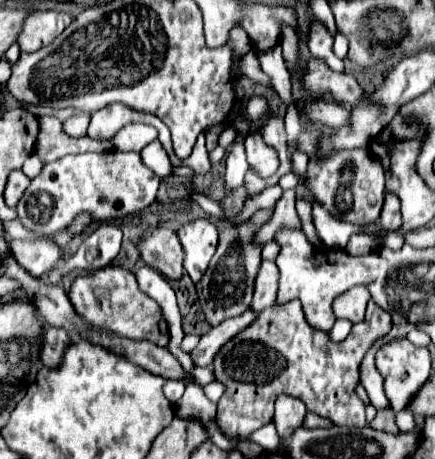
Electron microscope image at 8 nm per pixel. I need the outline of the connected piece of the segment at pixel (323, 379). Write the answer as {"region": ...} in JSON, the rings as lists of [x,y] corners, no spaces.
{"region":[[[299,301],[261,311],[255,325],[223,345],[213,361],[215,379],[227,387],[217,403],[219,427],[231,437],[245,439],[273,421],[275,399],[281,393],[299,397],[307,405],[307,411],[327,417],[333,425],[365,427],[365,403],[355,391],[359,385],[359,365],[373,343],[389,331],[391,317],[375,301],[369,301],[365,319],[353,325],[343,343],[331,343],[327,333],[313,329],[305,321]]]}

